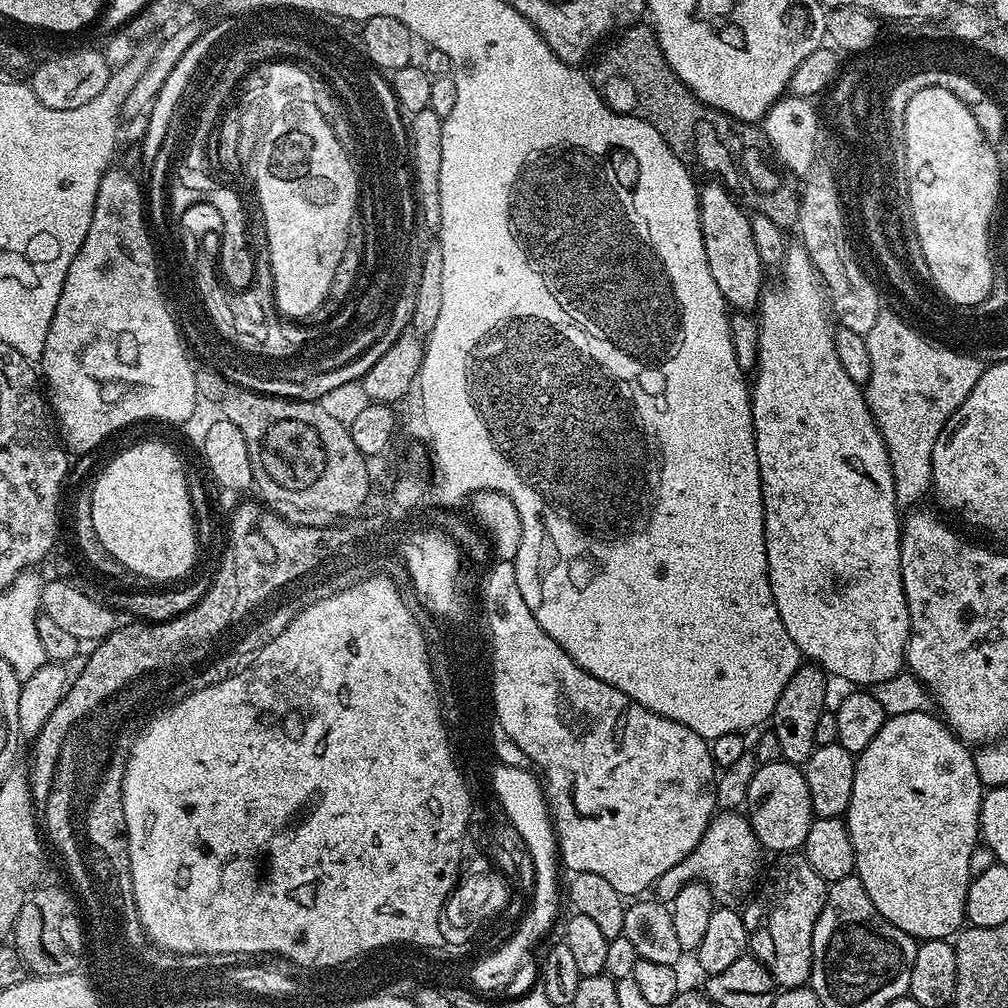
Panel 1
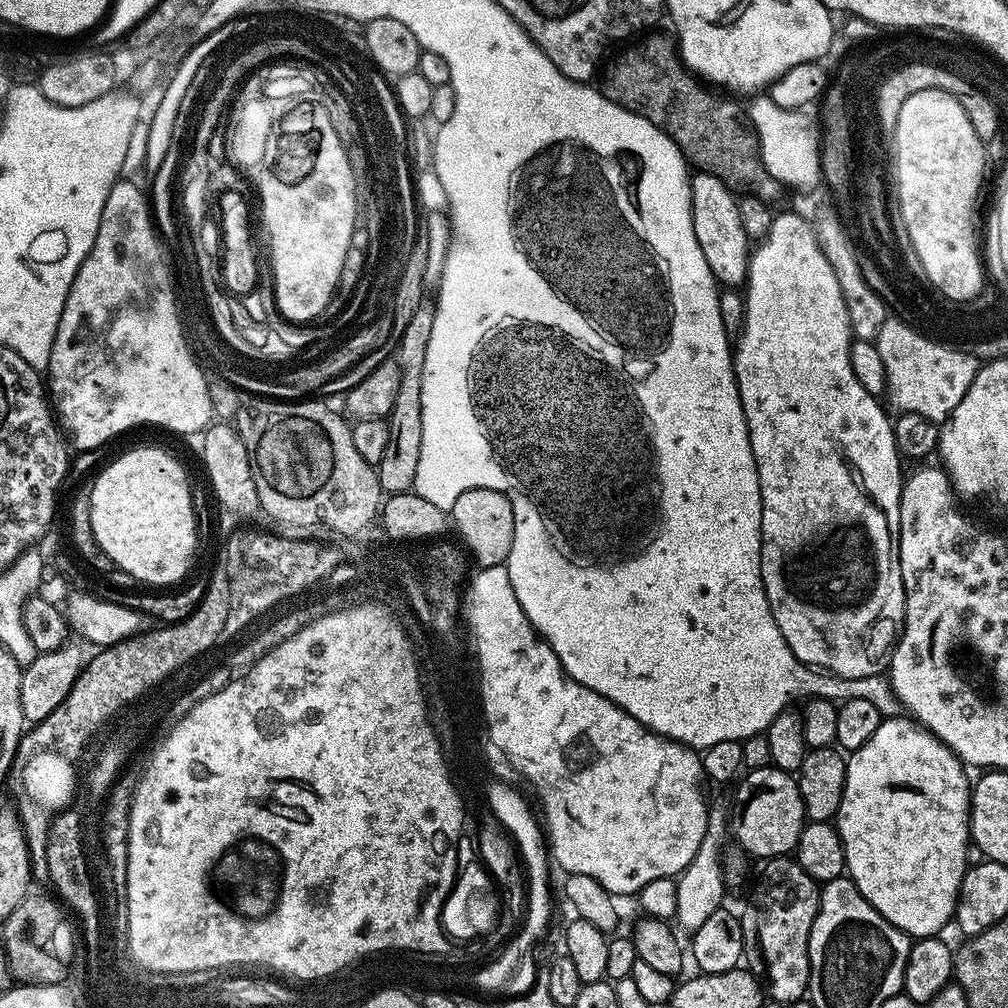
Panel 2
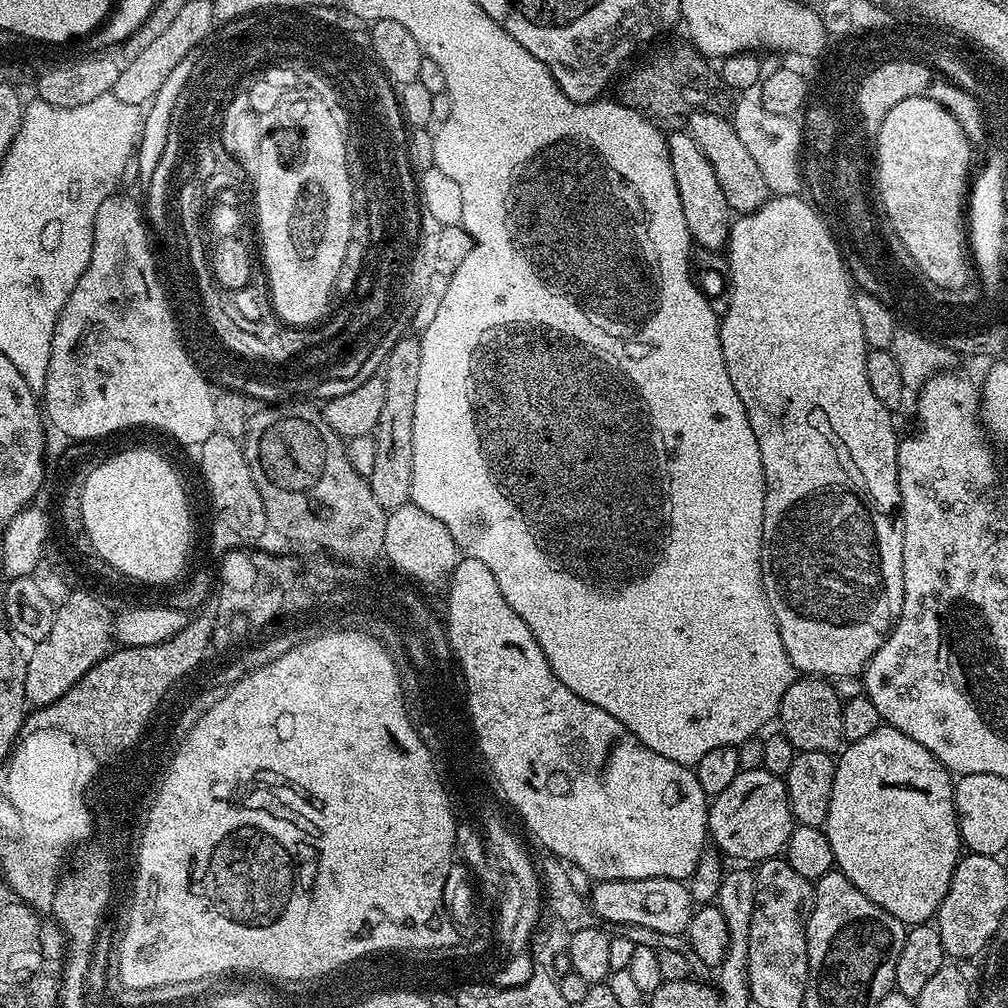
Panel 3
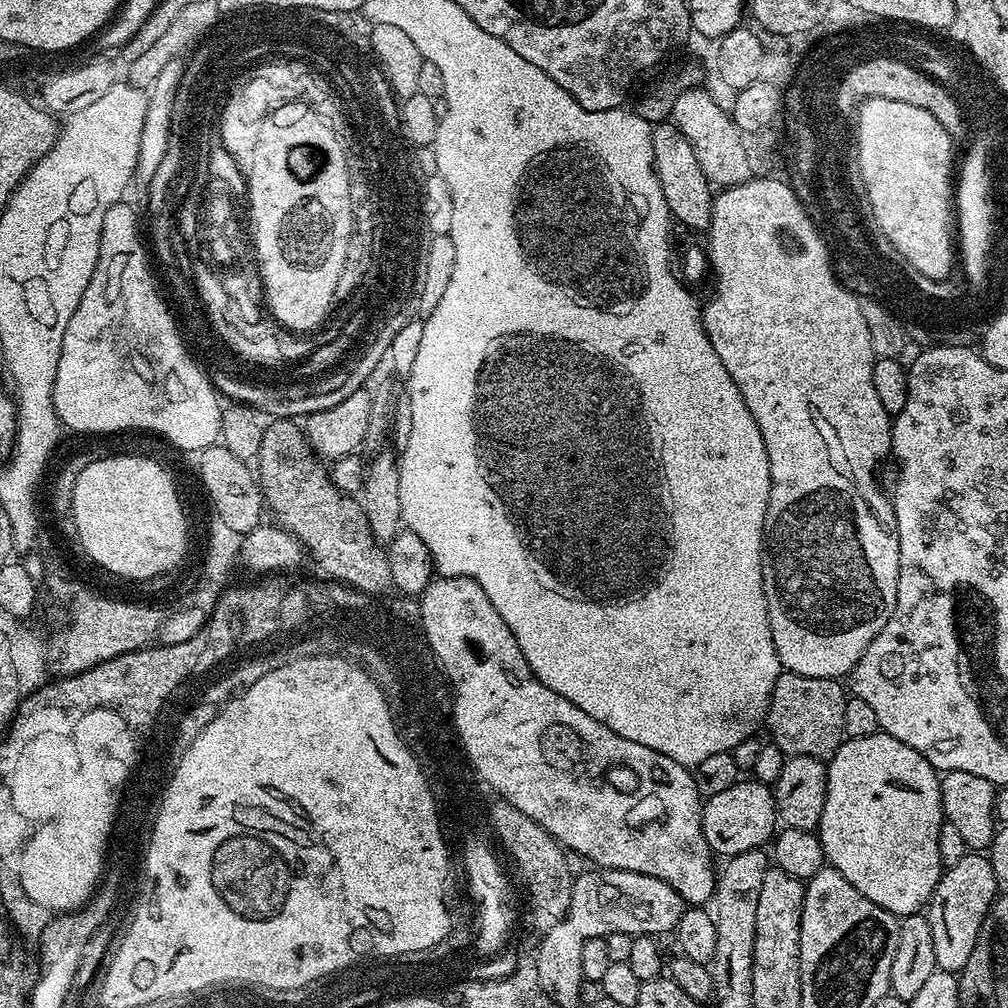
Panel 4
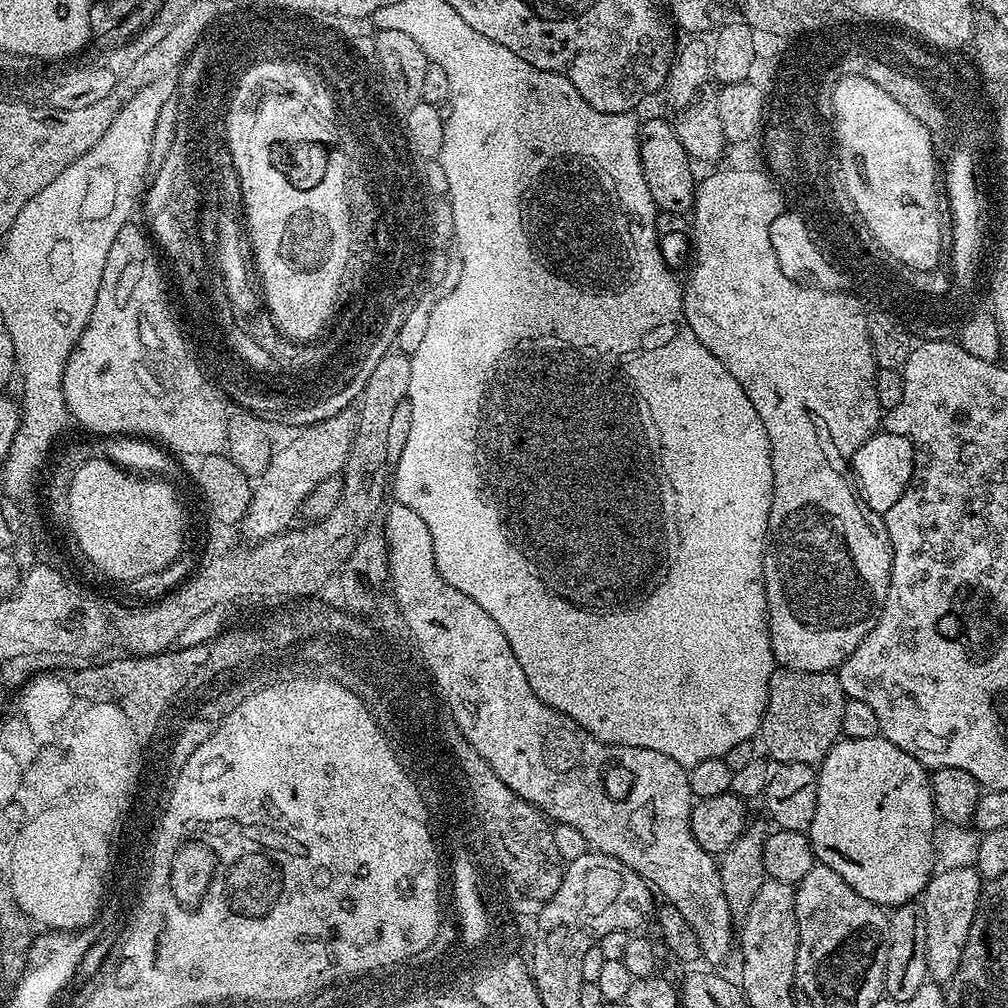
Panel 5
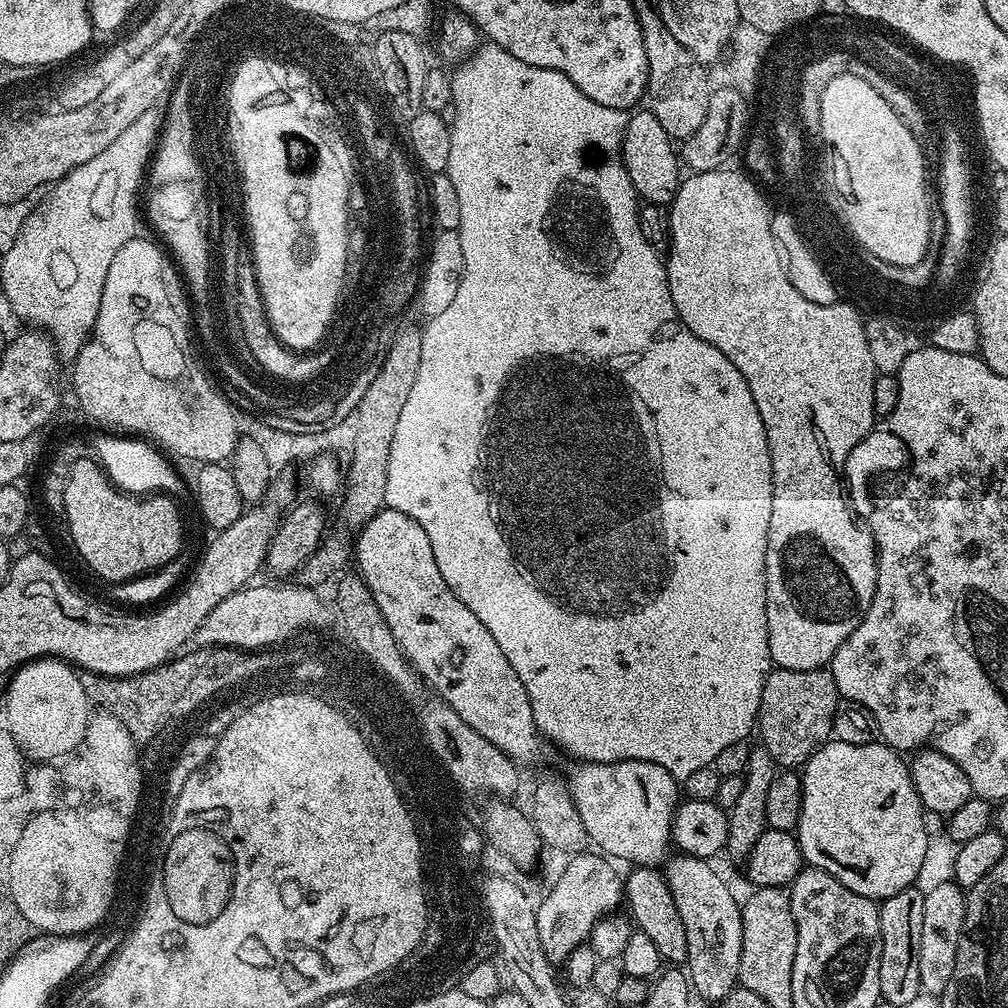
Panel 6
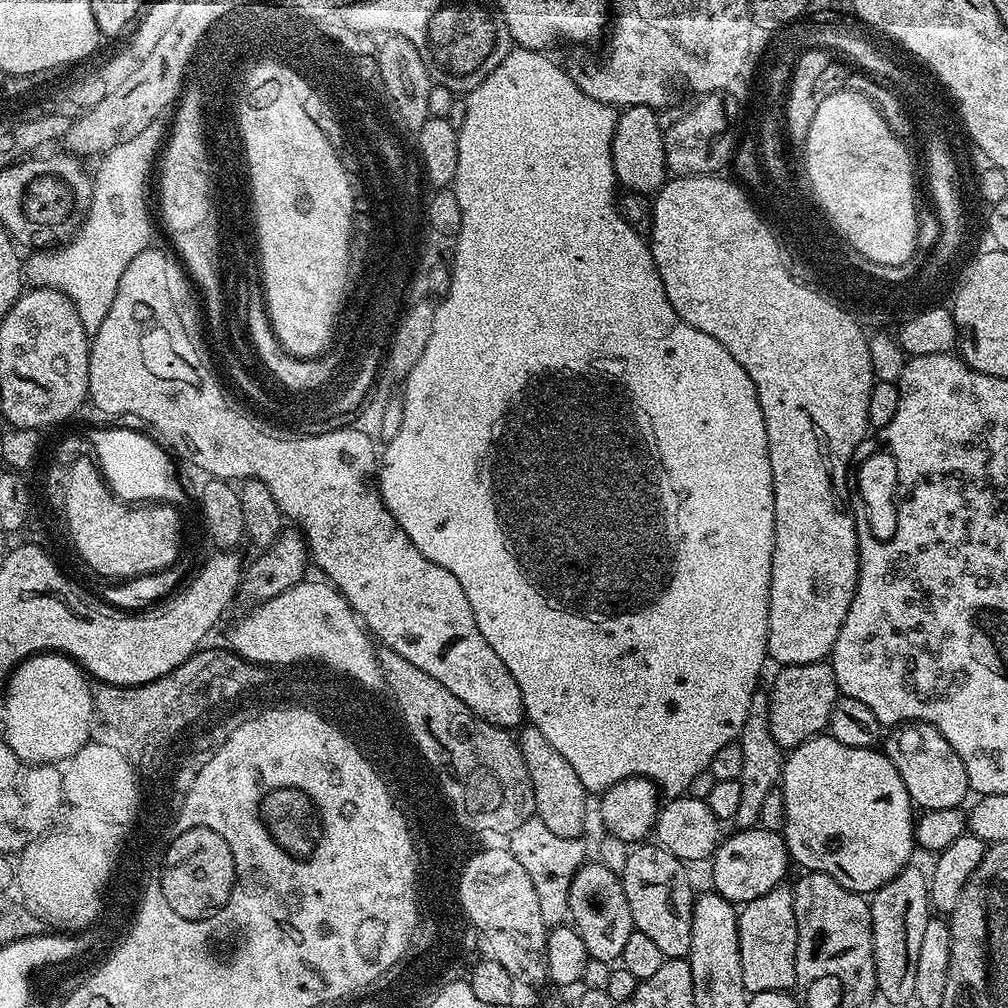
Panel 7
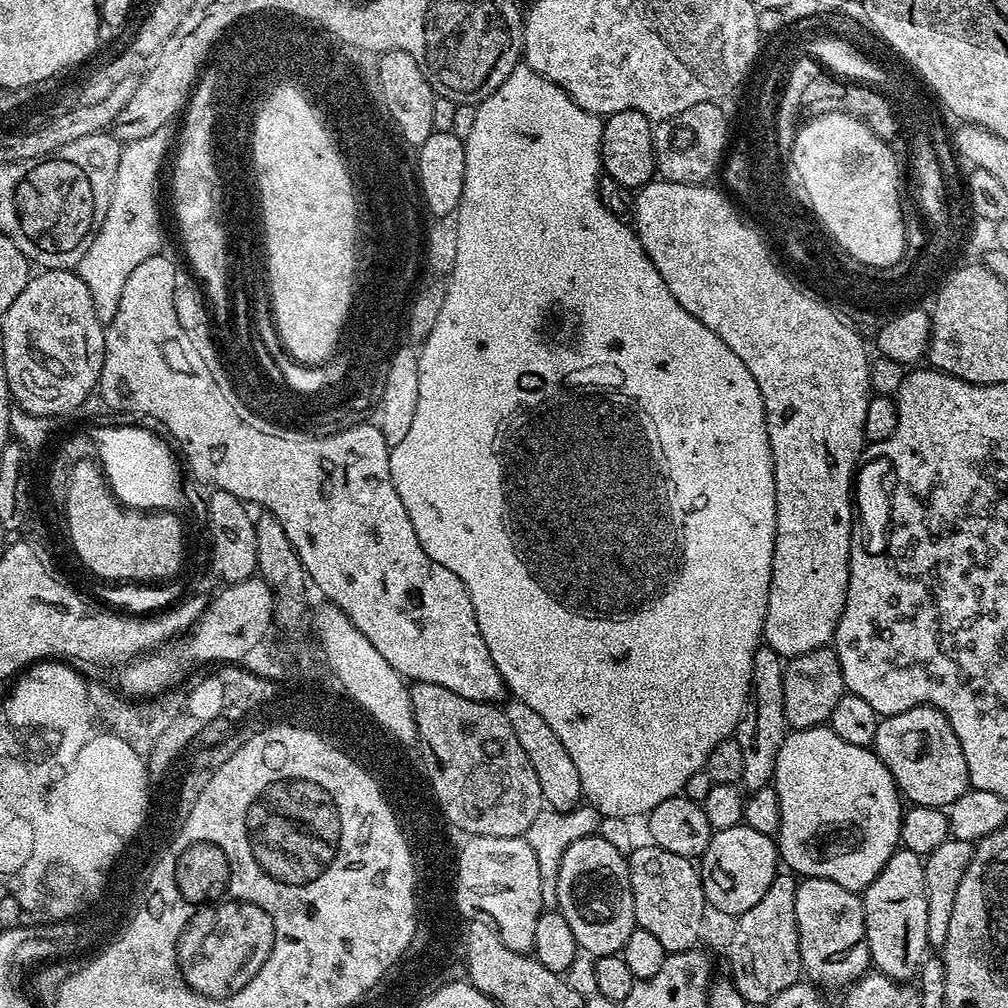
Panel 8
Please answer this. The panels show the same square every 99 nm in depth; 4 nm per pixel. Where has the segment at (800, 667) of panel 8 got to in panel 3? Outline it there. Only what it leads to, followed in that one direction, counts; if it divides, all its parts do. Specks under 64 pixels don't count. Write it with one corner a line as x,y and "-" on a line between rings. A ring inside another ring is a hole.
798,678
792,683
790,690
780,696
779,731
797,752
835,753
845,743
842,734
843,709
839,694
827,679

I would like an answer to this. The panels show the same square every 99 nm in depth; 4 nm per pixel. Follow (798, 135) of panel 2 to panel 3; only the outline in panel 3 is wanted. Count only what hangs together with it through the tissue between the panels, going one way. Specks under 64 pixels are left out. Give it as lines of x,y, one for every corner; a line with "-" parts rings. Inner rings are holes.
759,85
741,91
732,113
735,133
742,141
762,173
769,193
778,196
797,195
802,188
802,145
803,129
793,118
786,115
771,114
761,104

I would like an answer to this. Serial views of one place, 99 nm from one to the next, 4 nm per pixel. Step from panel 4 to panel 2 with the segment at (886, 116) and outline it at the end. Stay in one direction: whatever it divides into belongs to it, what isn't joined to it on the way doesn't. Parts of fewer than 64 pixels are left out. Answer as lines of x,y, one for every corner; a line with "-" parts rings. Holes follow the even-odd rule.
920,92
914,99
907,100
903,108
904,112
898,118
897,168
894,173
894,179
898,182
897,205
898,210
900,210
899,223
908,231
909,240
917,252
921,268
926,270
929,282
933,284
936,290
950,300
973,300
983,291
986,285
986,268
982,263
982,248
978,243
978,238
976,242
976,220
972,217
976,212
976,203
980,200
980,187
984,184
984,166
986,167
985,143
978,138
978,134
974,134
974,126
970,126
970,118
966,118
966,110
962,110
962,106
954,98
942,98
937,93

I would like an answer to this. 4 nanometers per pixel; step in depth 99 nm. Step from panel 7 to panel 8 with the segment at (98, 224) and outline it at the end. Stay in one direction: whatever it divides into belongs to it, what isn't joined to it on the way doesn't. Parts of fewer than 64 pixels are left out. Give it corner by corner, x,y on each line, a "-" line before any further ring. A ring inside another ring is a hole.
171,127
154,130
154,134
146,134
146,138
123,145
106,218
78,266
82,282
86,282
90,298
94,298
94,310
105,326
112,321
114,314
118,314
118,302
122,302
126,278
130,278
130,274
134,274
134,269
146,262
146,258
161,255
164,232
160,229
156,187
160,184
160,167
168,156
168,147
171,149
174,144
172,131

